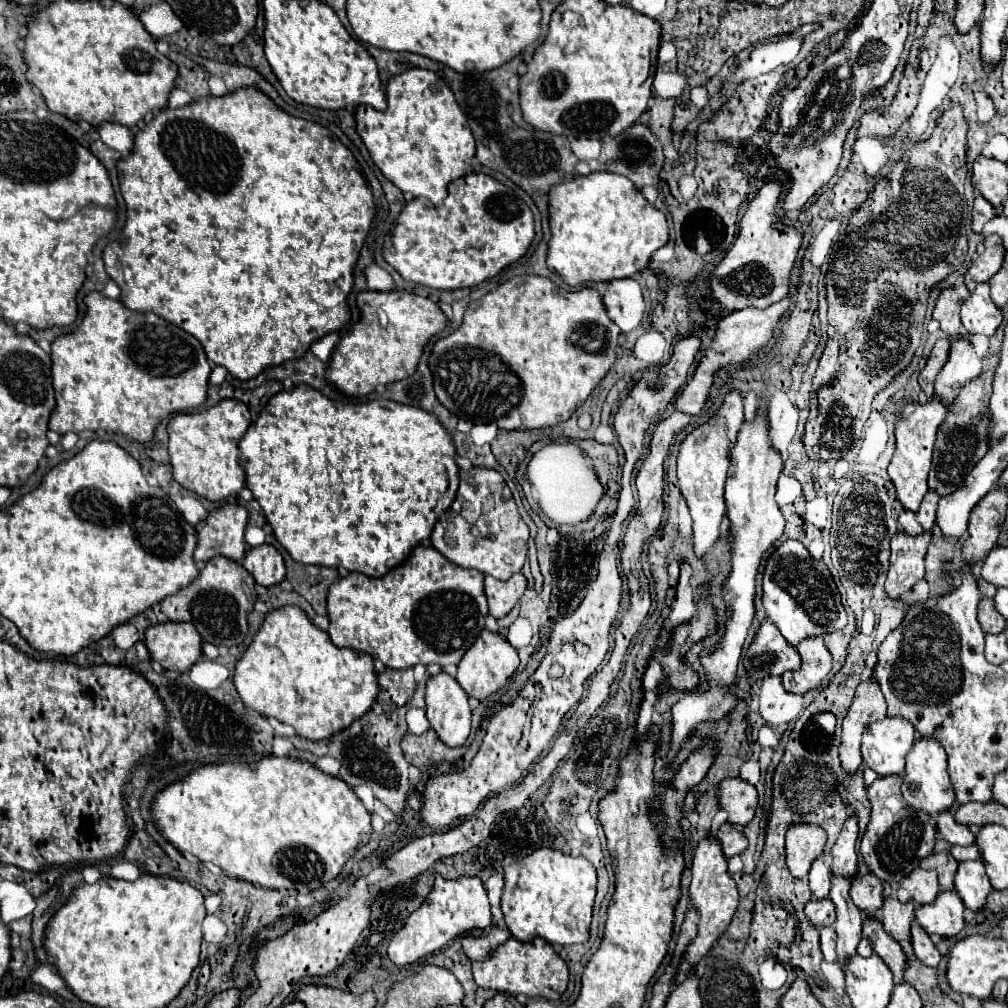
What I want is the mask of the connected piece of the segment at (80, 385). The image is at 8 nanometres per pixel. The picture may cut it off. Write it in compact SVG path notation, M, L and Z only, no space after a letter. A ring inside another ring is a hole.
M98 291L88 293L84 303L86 313L82 323L74 331L52 341L52 385L56 395L56 407L50 415L52 431L64 435L68 431L80 433L86 429L104 429L124 433L140 443L146 443L152 439L154 427L162 417L198 407L206 401L208 375L212 367L196 337L154 313L130 311L120 301L108 299Z

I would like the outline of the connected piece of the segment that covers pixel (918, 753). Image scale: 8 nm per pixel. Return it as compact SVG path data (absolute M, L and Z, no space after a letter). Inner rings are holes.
M918 737L914 747L906 755L906 771L902 781L902 797L910 807L922 809L926 813L940 813L954 805L954 789L950 785L950 777L946 771L946 753L942 745L932 737Z

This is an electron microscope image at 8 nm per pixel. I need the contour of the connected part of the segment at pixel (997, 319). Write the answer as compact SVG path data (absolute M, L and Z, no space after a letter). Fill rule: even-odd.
M978 283L966 301L962 301L962 325L968 333L994 335L1002 323L1002 311L990 299L988 283Z

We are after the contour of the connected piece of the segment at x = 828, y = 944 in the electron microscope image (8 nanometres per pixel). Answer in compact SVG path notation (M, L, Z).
M822 927L822 929L820 929L820 949L822 949L826 961L836 961L834 945L836 945L834 927Z

